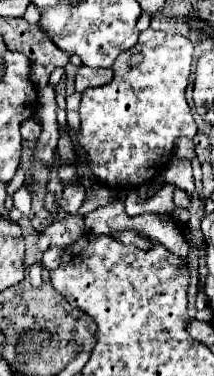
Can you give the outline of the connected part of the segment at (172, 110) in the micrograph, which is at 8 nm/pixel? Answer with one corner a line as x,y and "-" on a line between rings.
153,28
139,32
139,38
145,40
143,62
135,68
129,68
129,58
133,52
121,54
121,58
117,58
117,62
113,64
113,72
115,72
113,82
99,88
85,90
79,108
79,116
81,116
79,142
89,154
93,174
99,178
101,184
111,188
121,186
121,190
133,190
145,184
147,180
155,180
173,158
175,140
181,136
193,138
197,134
197,124
185,100
185,88
191,72
193,44
181,34
167,34

